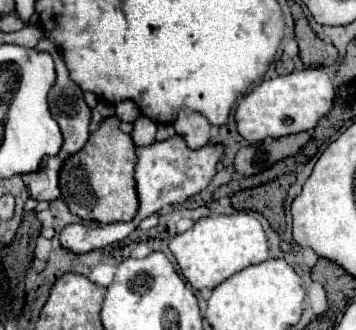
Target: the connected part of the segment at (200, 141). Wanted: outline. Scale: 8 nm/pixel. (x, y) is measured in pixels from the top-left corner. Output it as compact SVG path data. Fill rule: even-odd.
M183 110L183 112L179 112L179 118L173 126L175 126L175 132L187 142L187 146L191 150L203 148L209 142L211 124L207 122L207 118L203 114Z

